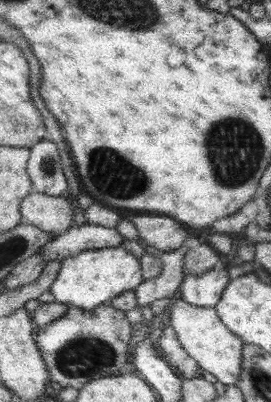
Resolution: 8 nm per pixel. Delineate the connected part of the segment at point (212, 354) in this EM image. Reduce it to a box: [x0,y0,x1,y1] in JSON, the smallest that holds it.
[169,299,243,385]

